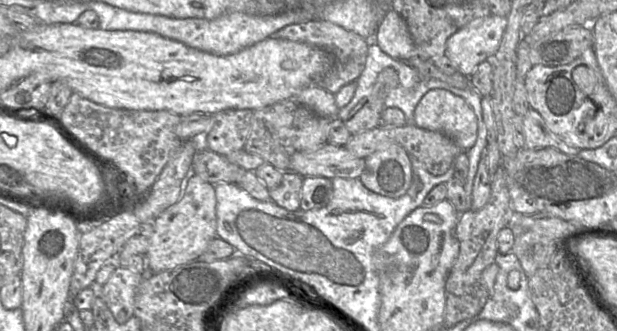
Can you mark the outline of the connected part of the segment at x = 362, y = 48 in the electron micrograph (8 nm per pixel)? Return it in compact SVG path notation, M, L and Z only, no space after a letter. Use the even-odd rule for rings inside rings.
M313 19L290 24L276 31L270 37L324 49L331 56L332 64L322 79L318 80L316 84L321 85L332 94L336 94L343 86L356 81L365 68L369 48L368 41L352 31L325 20Z

